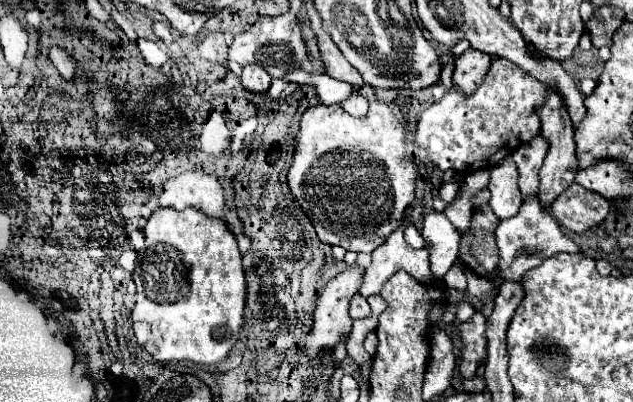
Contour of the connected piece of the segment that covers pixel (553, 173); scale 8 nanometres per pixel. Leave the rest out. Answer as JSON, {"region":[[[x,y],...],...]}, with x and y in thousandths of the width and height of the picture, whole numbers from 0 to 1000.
{"region":[[[867,231],[861,271],[855,271],[855,331],[867,346],[870,366],[867,366],[867,381],[858,400],[858,415],[852,425],[852,455],[855,455],[852,460],[852,495],[858,510],[867,515],[877,500],[877,490],[883,490],[905,455],[908,420],[912,420],[905,311],[902,311],[899,286],[893,281],[893,266],[886,261],[886,246],[880,241],[880,231]]]}

